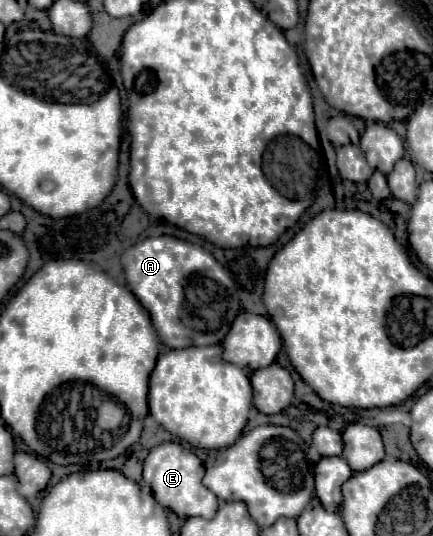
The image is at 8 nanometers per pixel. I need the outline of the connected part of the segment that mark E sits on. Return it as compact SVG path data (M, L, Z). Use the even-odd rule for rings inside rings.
M164 442L152 448L144 460L144 472L152 472L150 486L156 500L164 508L174 510L180 518L190 518L190 516L212 518L216 514L218 498L202 484L202 476L204 476L202 460L190 450L182 448L178 442Z

